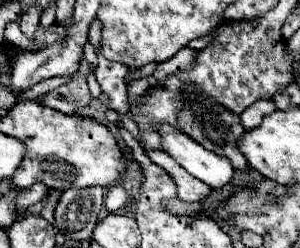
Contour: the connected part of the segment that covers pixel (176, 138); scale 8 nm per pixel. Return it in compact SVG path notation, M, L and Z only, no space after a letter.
M165 127L161 131L161 145L165 151L195 179L207 183L211 189L223 189L227 183L233 181L233 165L227 157L219 157L199 143L195 143L189 135L179 133L175 127Z

